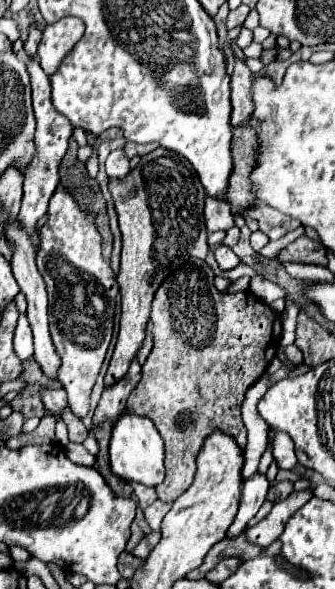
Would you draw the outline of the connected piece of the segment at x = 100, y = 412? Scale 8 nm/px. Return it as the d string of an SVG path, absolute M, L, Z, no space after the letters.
M134 358L132 364L130 364L130 370L126 372L126 376L122 380L118 380L116 384L104 388L102 398L100 398L98 406L96 406L94 424L104 422L106 418L110 418L114 422L122 414L122 410L126 408L126 400L128 400L130 392L134 390L134 386L140 380L140 372L142 372L142 366L140 366L138 358Z

